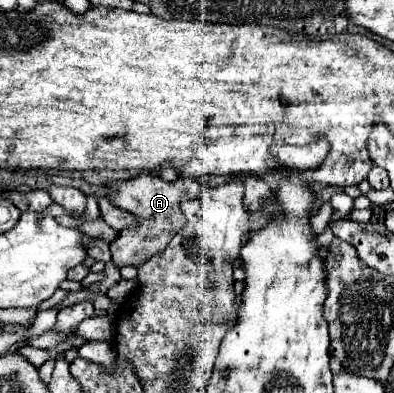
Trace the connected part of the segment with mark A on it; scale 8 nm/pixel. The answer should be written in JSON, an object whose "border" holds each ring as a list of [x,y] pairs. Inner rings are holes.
{"border":[[[142,173],[128,181],[112,181],[110,185],[106,185],[106,189],[108,189],[108,199],[112,201],[112,205],[132,213],[138,221],[134,227],[120,231],[118,237],[110,243],[112,257],[118,267],[136,265],[134,259],[138,259],[138,265],[142,265],[152,255],[164,251],[168,243],[172,241],[172,237],[182,229],[180,201],[198,197],[204,191],[204,187],[196,179],[178,177],[176,181],[164,181],[156,173]]]}

